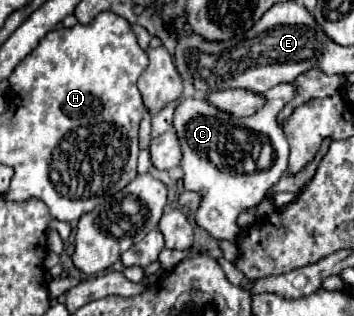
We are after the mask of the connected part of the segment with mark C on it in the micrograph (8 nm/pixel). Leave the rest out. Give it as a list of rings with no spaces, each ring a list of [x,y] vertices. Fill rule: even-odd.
[[[280,84],[264,92],[264,106],[248,118],[232,118],[214,106],[208,106],[204,98],[182,98],[174,112],[174,130],[182,142],[182,170],[184,188],[202,196],[202,206],[194,220],[200,228],[208,230],[218,240],[230,240],[238,236],[236,218],[242,210],[258,206],[264,194],[280,178],[288,174],[288,142],[280,126],[276,126],[276,114],[292,100],[294,86]],[[250,154],[256,162],[256,172],[238,172],[242,156]]]

